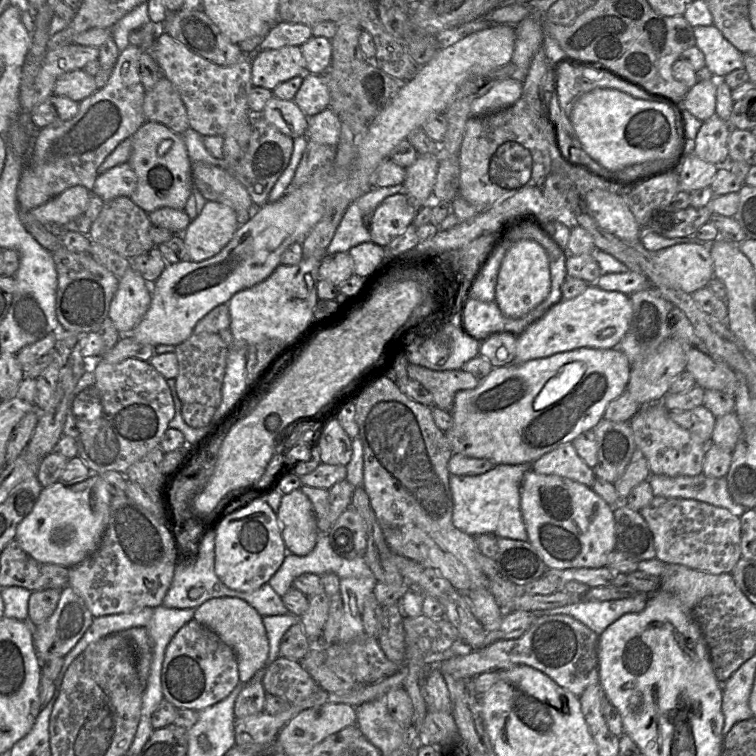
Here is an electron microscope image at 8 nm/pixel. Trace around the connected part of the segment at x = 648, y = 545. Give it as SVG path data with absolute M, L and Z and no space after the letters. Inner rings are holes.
M623 501L614 510L616 549L628 553L638 562L656 558L653 533L640 512L629 508Z

